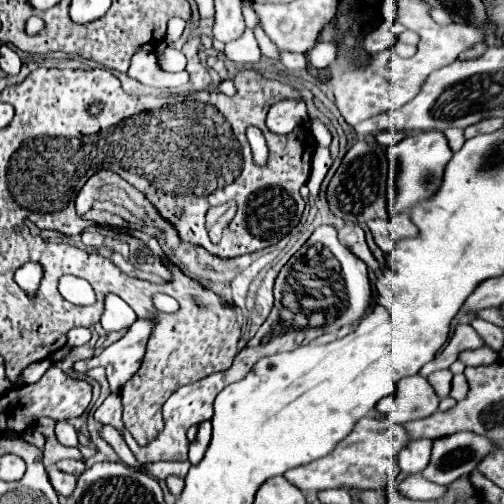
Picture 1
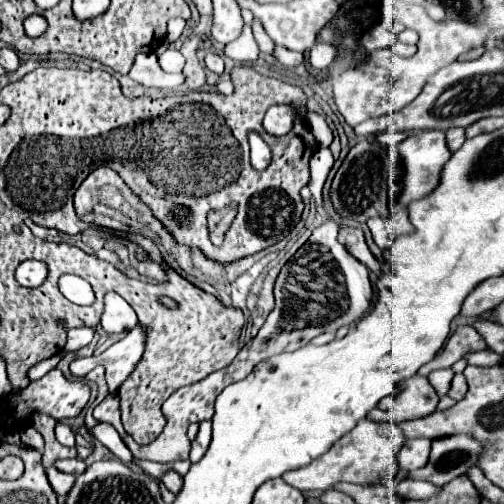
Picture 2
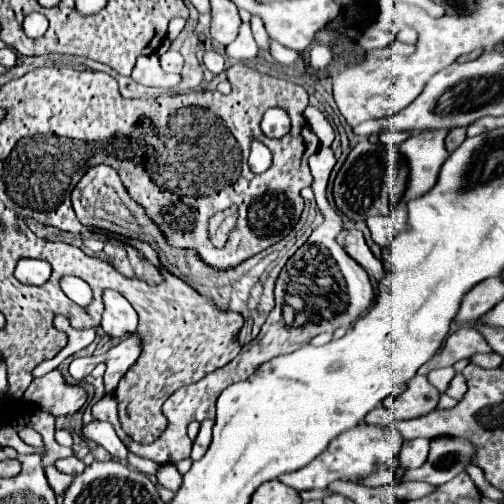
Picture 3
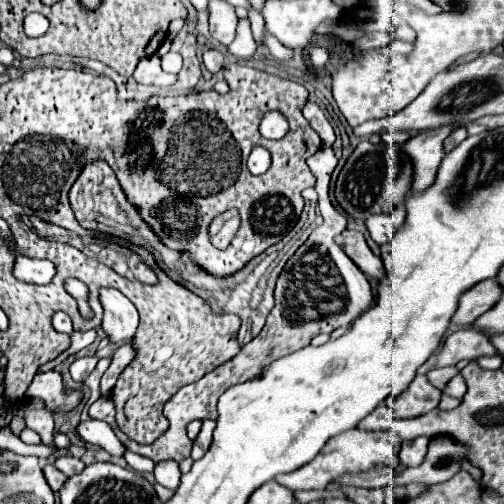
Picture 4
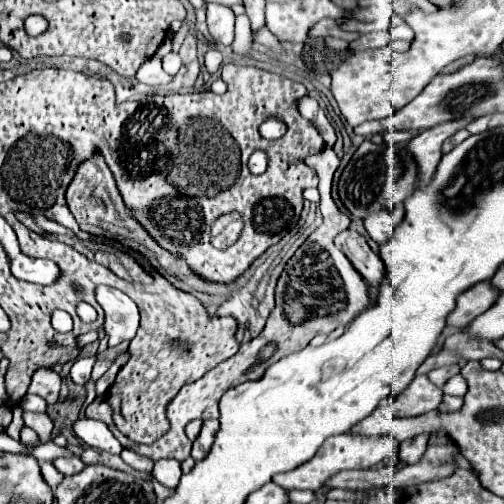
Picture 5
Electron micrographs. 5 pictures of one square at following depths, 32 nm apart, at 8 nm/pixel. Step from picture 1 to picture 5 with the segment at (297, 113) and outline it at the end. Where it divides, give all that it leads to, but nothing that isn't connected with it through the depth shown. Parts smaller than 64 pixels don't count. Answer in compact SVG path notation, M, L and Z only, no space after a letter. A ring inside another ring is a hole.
M272 118L266 120L266 122L260 126L260 134L262 134L264 138L280 138L284 132L286 132L284 124L278 122L278 120L272 120Z

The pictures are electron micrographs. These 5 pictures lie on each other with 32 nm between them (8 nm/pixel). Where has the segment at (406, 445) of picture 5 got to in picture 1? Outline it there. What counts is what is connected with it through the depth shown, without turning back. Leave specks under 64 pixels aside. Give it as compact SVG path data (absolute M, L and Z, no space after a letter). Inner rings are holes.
M412 440L404 452L400 452L398 456L398 464L400 470L406 474L416 474L420 470L424 470L428 466L430 460L430 448L432 448L432 440Z

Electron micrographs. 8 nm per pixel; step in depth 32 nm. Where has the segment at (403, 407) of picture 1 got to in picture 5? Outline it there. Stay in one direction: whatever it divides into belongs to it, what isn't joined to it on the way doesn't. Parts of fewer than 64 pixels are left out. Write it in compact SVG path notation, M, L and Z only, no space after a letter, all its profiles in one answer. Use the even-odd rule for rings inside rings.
M416 376L404 392L394 398L398 416L420 416L436 410L442 402L442 390L430 382L428 376Z

